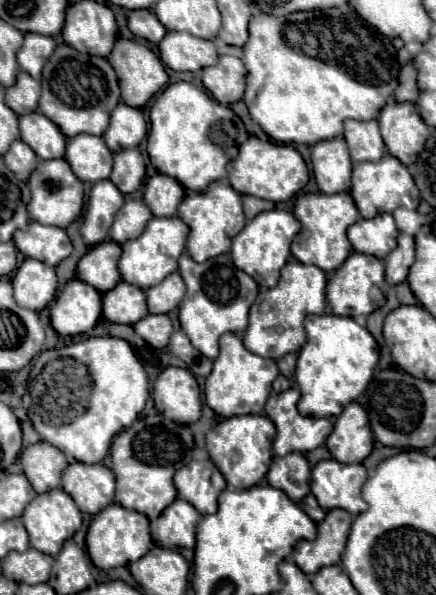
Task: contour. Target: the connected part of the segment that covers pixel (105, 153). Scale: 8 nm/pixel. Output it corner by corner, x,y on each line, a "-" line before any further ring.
82,133
74,139
68,139
64,159
70,163
74,175
88,183
108,179
112,171
112,153
104,139
96,135

